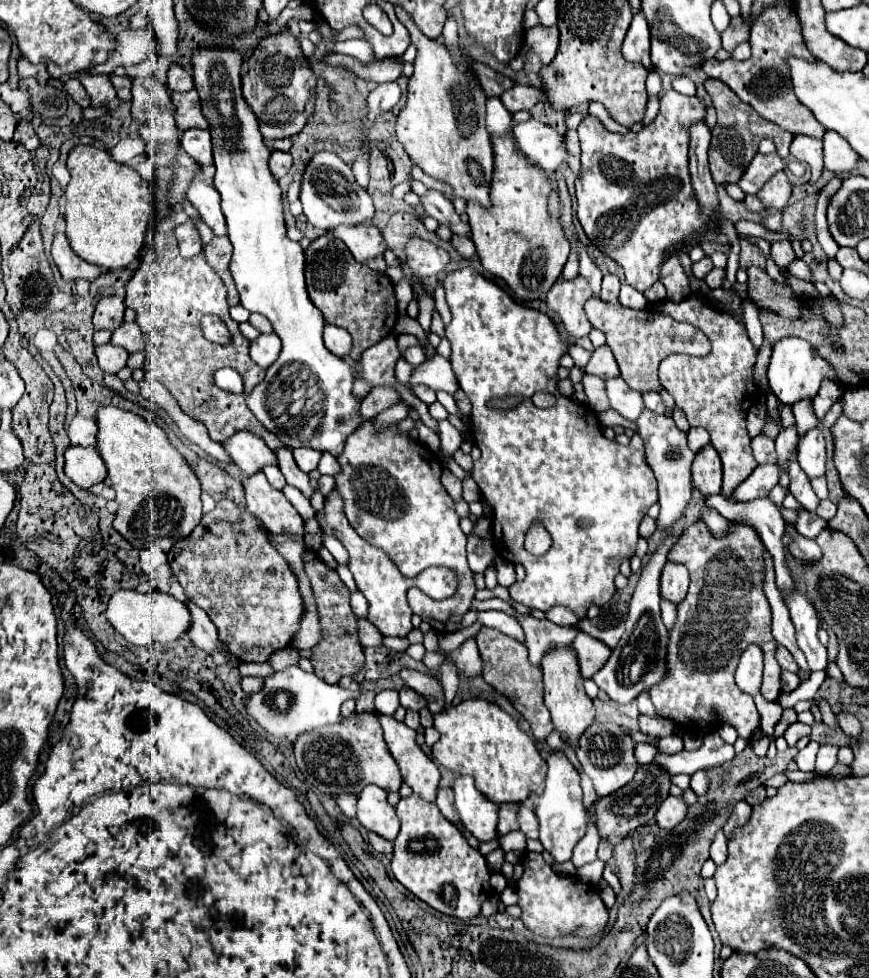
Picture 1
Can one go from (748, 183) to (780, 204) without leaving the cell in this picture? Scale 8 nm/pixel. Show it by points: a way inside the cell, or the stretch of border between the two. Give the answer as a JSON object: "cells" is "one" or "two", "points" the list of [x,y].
{"cells":"two","points":[[756,194],[756,191],[759,191],[775,172],[785,169]]}

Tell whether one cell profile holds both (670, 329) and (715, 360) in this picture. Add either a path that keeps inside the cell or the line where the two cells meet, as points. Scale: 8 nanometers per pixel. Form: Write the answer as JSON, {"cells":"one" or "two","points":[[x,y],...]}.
{"cells":"two","points":[[654,307],[660,313],[670,314],[677,322],[696,326],[706,335],[710,342],[710,352],[706,356],[673,354],[664,359]]}

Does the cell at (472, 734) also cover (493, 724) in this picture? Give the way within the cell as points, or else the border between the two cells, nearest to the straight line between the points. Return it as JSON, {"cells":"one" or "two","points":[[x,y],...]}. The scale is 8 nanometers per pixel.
{"cells":"one","points":[[485,728]]}

